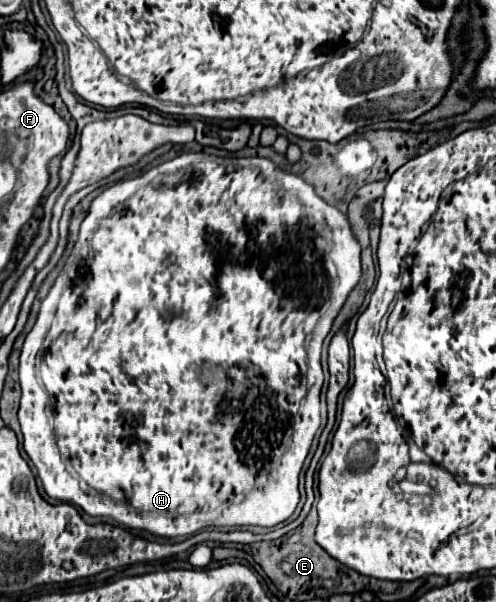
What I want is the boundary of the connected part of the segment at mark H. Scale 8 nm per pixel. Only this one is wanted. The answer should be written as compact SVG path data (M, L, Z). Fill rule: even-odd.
M189 152L189 154L177 156L169 160L169 162L177 162L175 164L177 168L173 166L173 168L167 170L167 162L163 162L159 166L151 168L151 172L125 177L121 182L105 188L91 202L89 214L87 214L87 218L81 224L79 240L75 244L69 260L65 262L59 278L57 278L57 284L51 286L49 294L41 302L41 312L39 312L37 324L27 334L19 357L19 382L21 382L23 394L21 394L21 406L19 406L17 416L19 422L21 422L21 432L23 432L23 448L25 448L27 456L31 458L31 462L35 464L37 474L39 474L39 478L43 482L43 488L45 488L47 496L55 498L55 500L61 500L61 502L75 504L75 506L83 508L85 512L89 512L89 516L109 517L121 526L133 530L147 530L147 532L151 532L155 536L165 536L165 538L191 536L191 534L207 528L216 528L227 532L236 529L246 529L255 533L255 527L257 526L258 530L269 531L283 522L290 521L291 517L289 518L289 516L295 512L295 508L299 504L299 490L297 490L297 486L299 486L299 472L302 470L303 460L309 454L311 442L313 442L315 432L319 430L321 422L321 416L319 416L319 412L321 412L320 394L323 380L325 380L323 378L323 370L321 370L321 348L323 348L323 340L329 334L331 324L337 318L341 306L345 304L347 296L351 294L351 290L361 280L361 246L359 246L359 242L357 242L357 238L355 238L355 234L351 230L347 214L339 212L337 208L329 206L323 198L319 198L315 194L315 188L311 184L307 184L301 176L285 172L283 168L279 168L269 158L259 158L259 156L255 156L255 158L217 158L217 156L207 156L203 152ZM319 216L325 216L325 222L319 222ZM63 442L65 442L65 450L71 450L71 446L77 446L77 452L61 452L61 444ZM71 470L75 470L79 478L75 478L71 474Z

